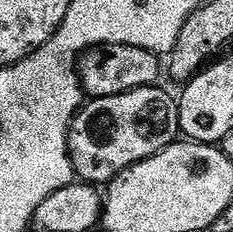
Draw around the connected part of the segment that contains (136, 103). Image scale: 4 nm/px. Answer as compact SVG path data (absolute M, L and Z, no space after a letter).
M153 86L130 90L126 94L114 94L106 98L92 98L81 107L68 128L68 156L72 160L73 173L83 183L107 186L130 166L177 143L181 135L180 106L174 96L163 92L162 89L163 87Z

